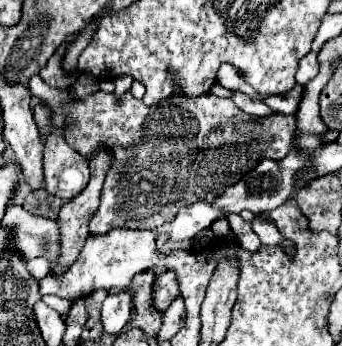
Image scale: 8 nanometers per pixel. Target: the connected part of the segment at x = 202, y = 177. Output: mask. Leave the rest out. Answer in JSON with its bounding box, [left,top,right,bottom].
[29,75,297,235]

